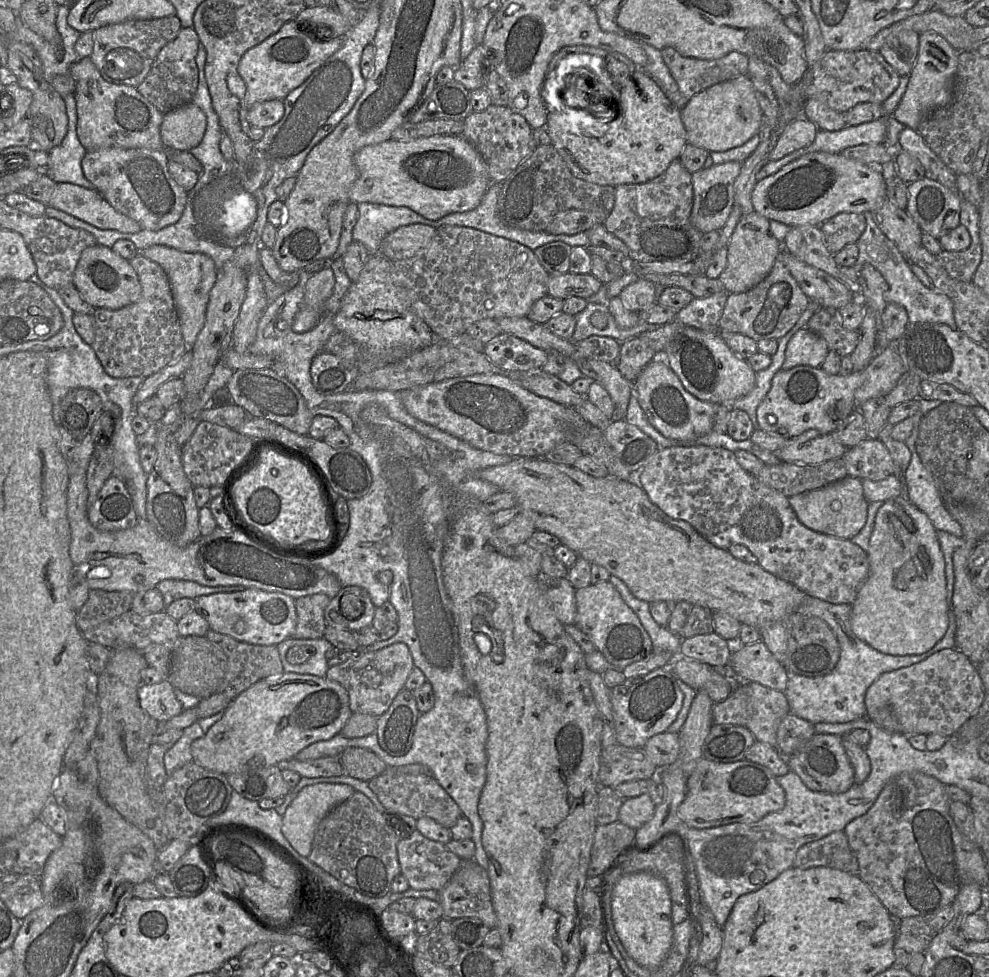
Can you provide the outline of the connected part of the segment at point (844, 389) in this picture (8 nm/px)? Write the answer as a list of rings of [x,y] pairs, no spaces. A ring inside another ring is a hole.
[[[805,365],[787,371],[780,369],[772,379],[769,392],[757,407],[757,422],[766,432],[779,433],[780,428],[785,428],[788,438],[810,429],[831,433],[855,409],[854,393],[864,381],[864,370],[841,376],[827,374],[821,367]]]

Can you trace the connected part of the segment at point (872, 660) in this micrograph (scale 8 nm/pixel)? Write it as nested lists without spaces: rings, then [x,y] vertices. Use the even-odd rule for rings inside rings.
[[[937,530],[936,534],[945,560],[947,603],[949,607],[949,626],[943,638],[931,650],[923,654],[905,656],[885,654],[874,649],[854,634],[851,628],[851,604],[833,604],[806,594],[795,612],[818,617],[829,625],[840,645],[840,659],[832,672],[821,677],[789,675],[784,694],[791,714],[813,725],[818,723],[848,723],[864,718],[866,717],[865,693],[881,674],[921,662],[942,649],[955,648],[956,618],[951,605],[955,582],[952,556],[957,548],[965,544],[965,539],[942,530]]]

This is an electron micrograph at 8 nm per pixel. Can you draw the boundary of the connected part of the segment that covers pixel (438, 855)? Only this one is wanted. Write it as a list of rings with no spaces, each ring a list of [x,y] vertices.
[[[417,829],[408,838],[399,840],[397,857],[401,874],[406,877],[409,887],[415,890],[440,891],[463,862],[444,844],[424,837]]]

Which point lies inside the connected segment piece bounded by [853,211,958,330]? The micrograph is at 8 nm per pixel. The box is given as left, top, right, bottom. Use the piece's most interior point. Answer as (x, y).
(922, 304)

